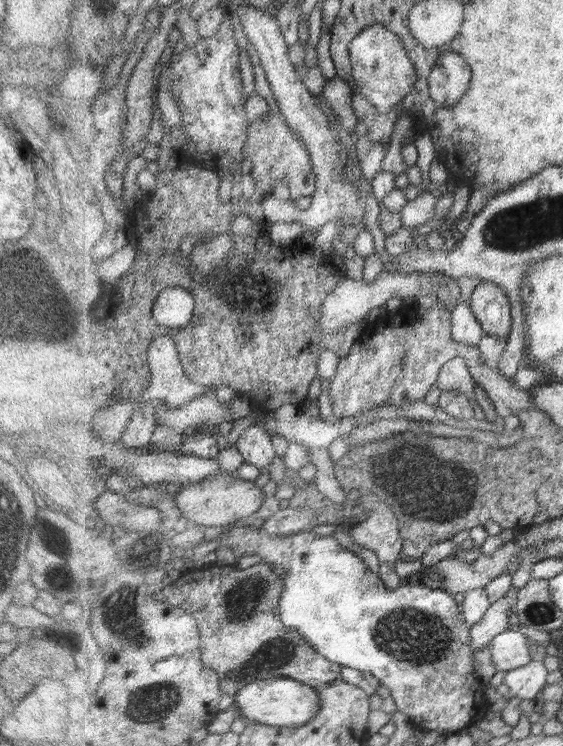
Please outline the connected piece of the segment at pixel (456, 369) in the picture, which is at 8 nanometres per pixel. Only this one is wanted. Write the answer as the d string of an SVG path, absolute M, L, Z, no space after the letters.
M464 357L453 358L453 360L447 362L437 376L436 388L441 392L459 390L459 392L477 402L475 394L477 384L475 378L471 375L468 363L469 361Z

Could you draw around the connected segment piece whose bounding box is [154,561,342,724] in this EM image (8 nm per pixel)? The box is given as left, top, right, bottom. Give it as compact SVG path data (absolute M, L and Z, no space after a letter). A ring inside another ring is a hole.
M261 561L251 568L237 568L219 576L209 572L209 576L201 580L195 580L193 572L189 572L181 578L179 588L171 583L154 593L157 600L178 606L198 620L203 662L218 672L222 692L232 696L239 719L248 724L250 720L243 716L235 701L245 684L255 679L287 677L319 689L342 676L340 664L325 658L301 633L285 626L280 617L283 589L282 576L275 573L270 564Z

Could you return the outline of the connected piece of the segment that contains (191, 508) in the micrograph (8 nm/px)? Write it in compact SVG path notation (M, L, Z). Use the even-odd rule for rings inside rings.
M222 472L211 480L182 486L176 493L176 499L189 525L200 528L231 526L237 520L253 516L266 501L263 490L255 486L255 481L243 480L229 472Z

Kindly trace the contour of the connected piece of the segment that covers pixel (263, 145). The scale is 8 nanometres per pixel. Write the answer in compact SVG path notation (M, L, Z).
M279 106L273 113L267 111L255 119L250 125L248 137L244 155L253 162L251 173L253 180L256 180L257 190L250 199L245 199L247 206L265 200L268 195L274 197L276 186L282 180L288 182L290 200L294 204L298 198L312 196L316 191L317 179L309 151L300 136L292 131Z

